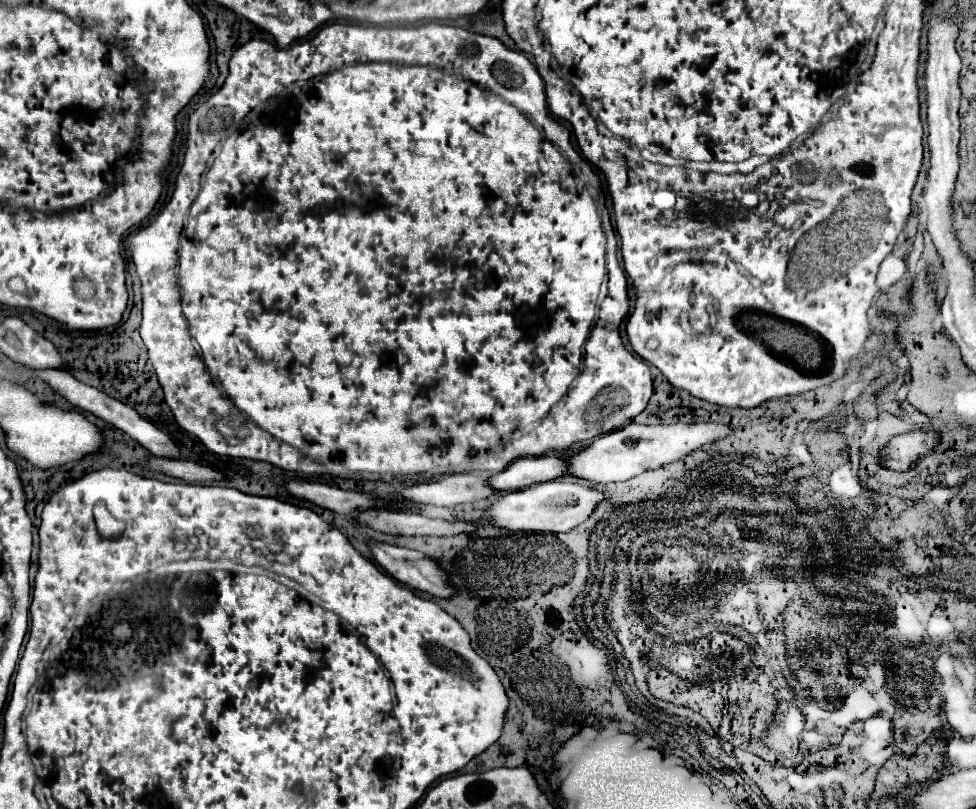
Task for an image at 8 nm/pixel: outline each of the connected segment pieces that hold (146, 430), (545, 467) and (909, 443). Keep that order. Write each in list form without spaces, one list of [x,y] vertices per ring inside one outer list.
[[[33,370],[33,372],[35,372],[37,378],[41,378],[45,384],[49,384],[55,392],[59,392],[69,404],[73,404],[73,406],[79,408],[79,410],[91,412],[93,416],[105,420],[107,424],[111,424],[111,426],[123,430],[123,432],[129,434],[133,440],[137,440],[141,446],[145,446],[151,454],[155,454],[155,456],[167,456],[167,458],[179,458],[179,450],[177,450],[173,438],[171,438],[169,434],[161,432],[159,428],[155,428],[149,420],[141,418],[141,416],[139,416],[133,408],[129,408],[127,404],[123,404],[123,402],[119,402],[119,400],[107,396],[105,392],[101,392],[101,390],[97,390],[97,388],[91,388],[91,386],[87,386],[87,384],[83,384],[83,382],[79,382],[79,380],[75,380],[75,378],[73,378],[69,372],[65,372],[65,370]]]
[[[557,456],[521,458],[509,464],[507,470],[489,476],[485,482],[495,492],[511,492],[511,490],[527,488],[531,484],[541,484],[541,482],[561,478],[563,472],[565,472],[565,466]]]
[[[913,430],[909,434],[895,436],[883,450],[881,450],[881,464],[891,470],[907,470],[921,454],[929,452],[937,442],[933,432]]]

